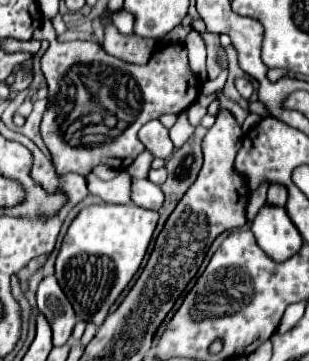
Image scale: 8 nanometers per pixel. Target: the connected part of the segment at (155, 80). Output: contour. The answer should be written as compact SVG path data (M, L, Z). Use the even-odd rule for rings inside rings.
M55 40L41 58L41 70L49 86L49 106L41 122L41 136L59 174L79 172L87 176L97 164L125 170L143 152L137 136L139 128L161 114L187 110L195 102L193 92L197 92L197 80L187 70L187 48L183 42L157 46L149 62L139 66L109 56L99 42ZM79 92L87 94L85 110L83 114L71 114L67 108L77 102L75 96Z

